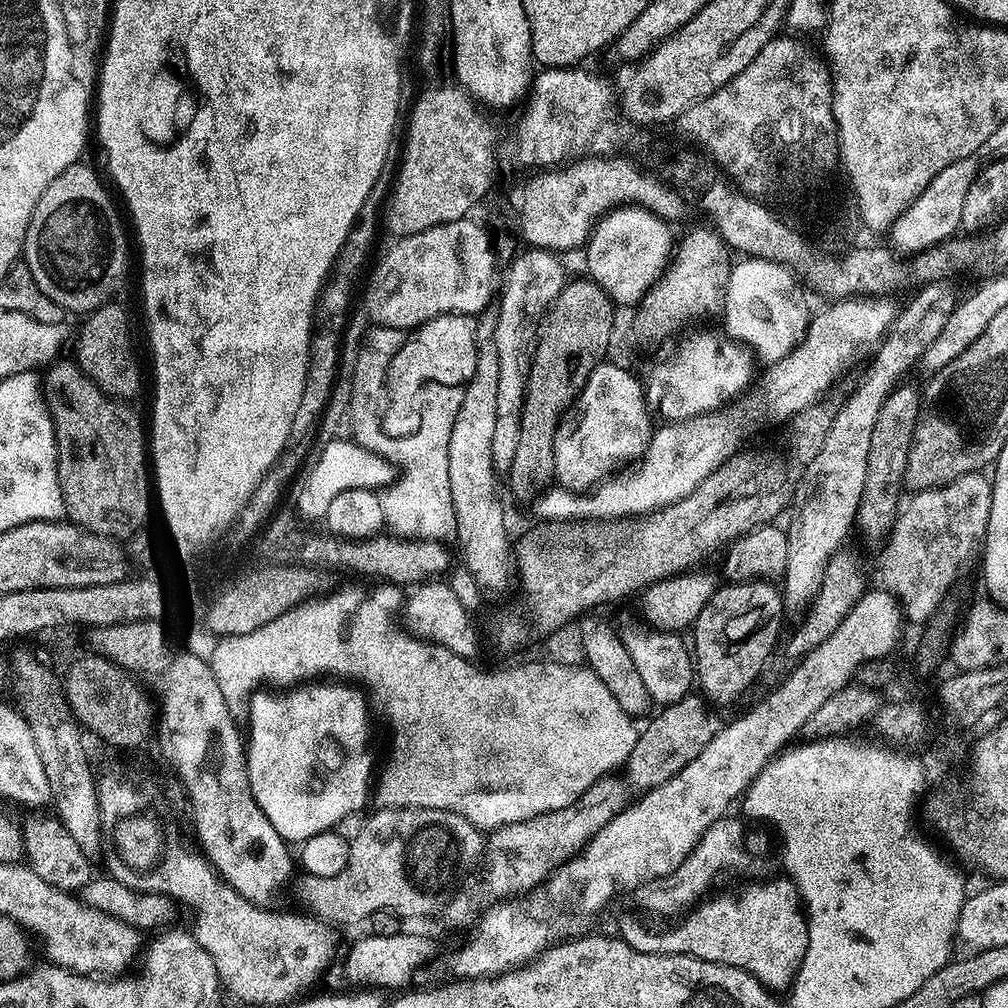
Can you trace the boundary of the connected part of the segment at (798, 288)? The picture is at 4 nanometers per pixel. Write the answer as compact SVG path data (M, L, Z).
M737 259L732 266L722 313L722 320L727 330L725 333L734 342L745 346L764 364L774 363L786 357L807 337L808 325L812 319L812 312L803 291L805 292L805 289L801 281L791 268L776 264L772 260Z

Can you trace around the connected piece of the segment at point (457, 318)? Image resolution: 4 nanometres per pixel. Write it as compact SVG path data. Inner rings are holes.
M441 313L435 318L427 320L424 324L418 328L413 329L407 336L407 339L403 339L401 343L404 347L404 358L394 358L393 365L390 366L389 373L393 374L393 390L396 394L412 394L414 388L418 386L420 382L420 376L426 376L426 378L438 378L442 382L452 382L457 380L458 382L465 382L472 376L474 370L477 368L477 352L476 352L476 326L478 320L475 315L471 313Z

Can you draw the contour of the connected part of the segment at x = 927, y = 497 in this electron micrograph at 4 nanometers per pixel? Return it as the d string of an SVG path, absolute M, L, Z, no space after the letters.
M983 471L971 472L965 476L960 476L957 480L952 480L948 484L944 484L940 488L928 488L925 492L912 492L907 497L906 503L897 511L896 520L892 523L892 531L888 533L886 539L883 541L880 552L880 580L879 582L883 589L894 594L899 601L901 607L905 610L916 610L916 616L923 622L929 621L935 615L935 608L942 596L947 590L948 586L956 578L956 570L959 568L960 563L967 558L972 552L972 547L977 547L978 541L983 537L984 532L988 529L988 519L990 518L990 506L992 505L992 481Z

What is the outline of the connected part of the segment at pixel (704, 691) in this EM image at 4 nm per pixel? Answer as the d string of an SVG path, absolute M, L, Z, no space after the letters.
M763 580L747 582L728 582L717 587L716 593L706 602L702 614L698 614L695 624L690 629L690 652L694 657L694 680L698 692L709 705L724 708L732 704L759 676L764 668L764 662L772 650L780 616L783 615L781 593L777 585Z

